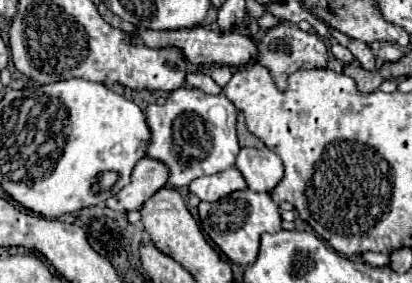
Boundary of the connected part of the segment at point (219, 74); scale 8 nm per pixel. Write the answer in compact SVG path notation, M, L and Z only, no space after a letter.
M218 66L218 68L212 70L210 76L214 78L214 82L218 86L226 86L230 82L230 78L232 78L232 68L230 66Z

